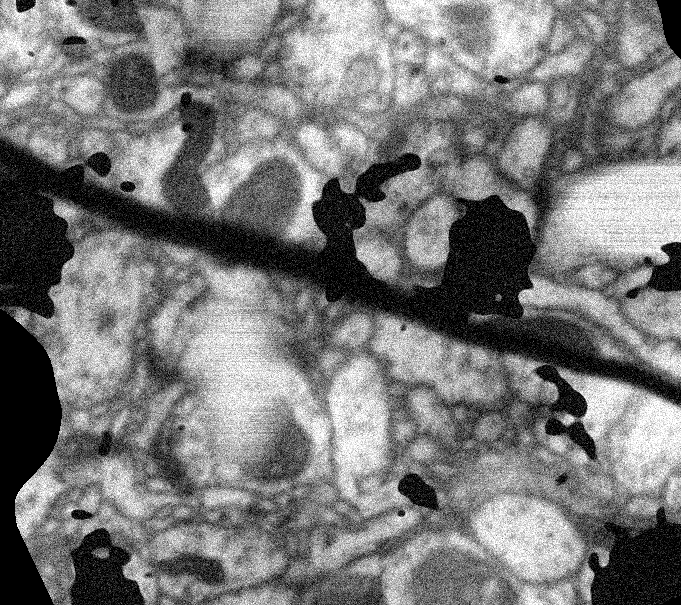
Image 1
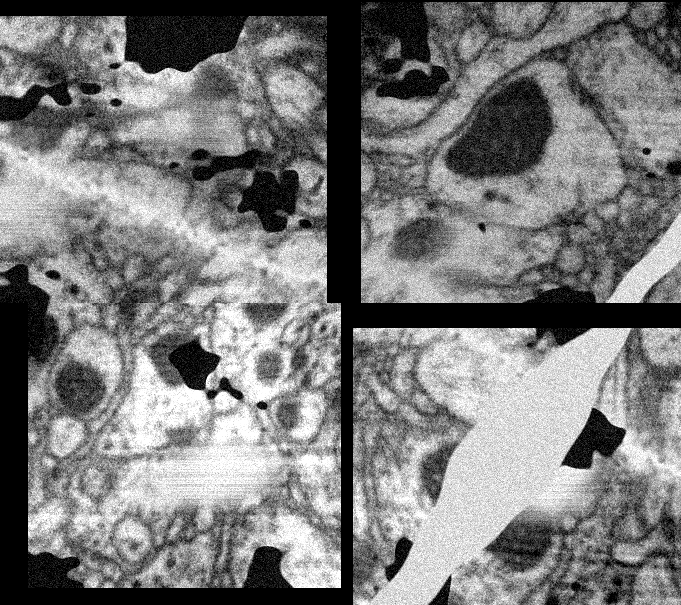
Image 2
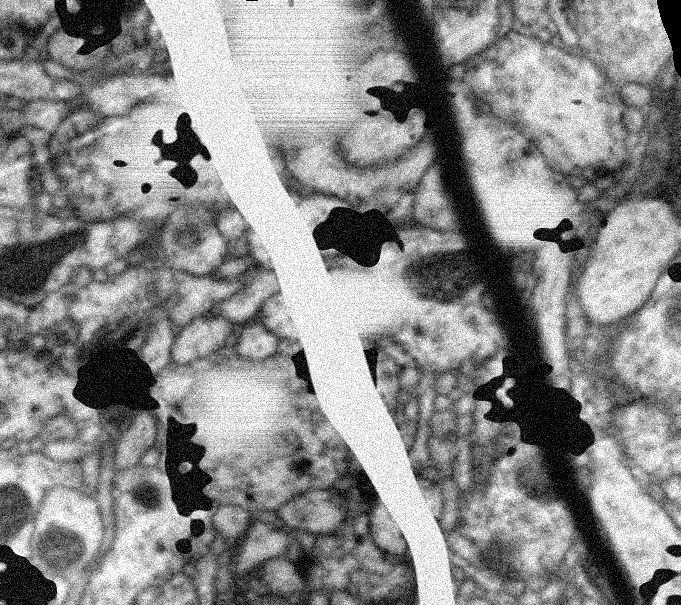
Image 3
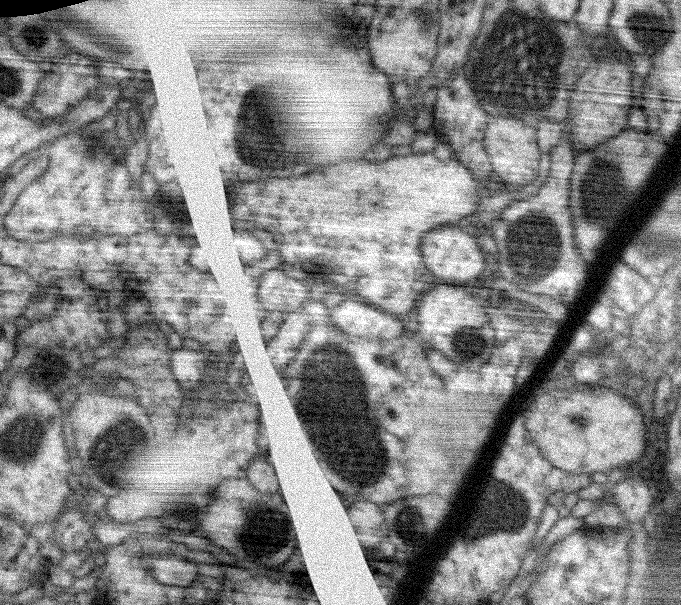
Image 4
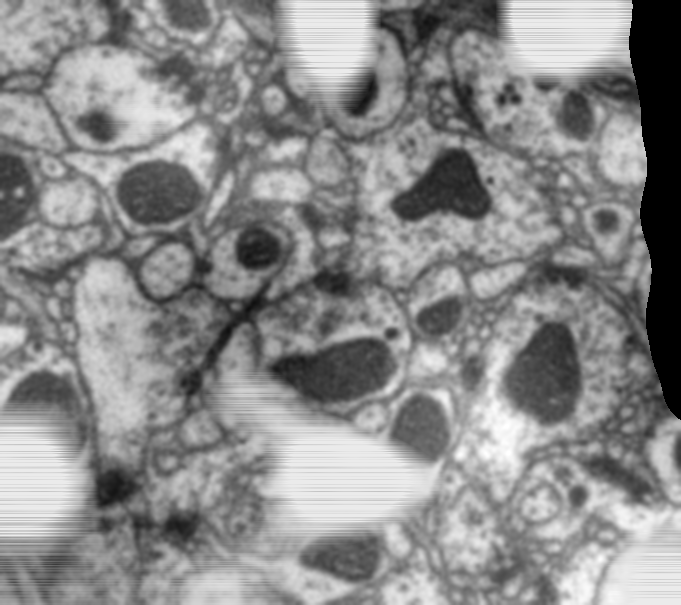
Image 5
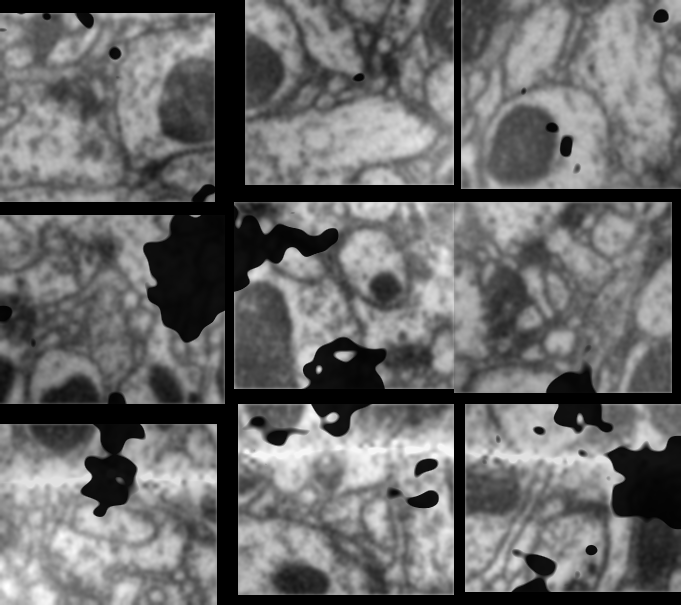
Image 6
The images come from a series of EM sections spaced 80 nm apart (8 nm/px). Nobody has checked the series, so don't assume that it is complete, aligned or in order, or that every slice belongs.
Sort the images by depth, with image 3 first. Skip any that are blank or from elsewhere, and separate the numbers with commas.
3, 2, 1, 6, 4, 5

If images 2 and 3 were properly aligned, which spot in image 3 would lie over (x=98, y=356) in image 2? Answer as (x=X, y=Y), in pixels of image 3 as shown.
(x=73, y=508)

